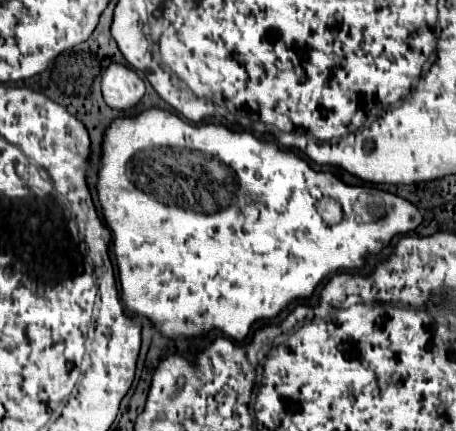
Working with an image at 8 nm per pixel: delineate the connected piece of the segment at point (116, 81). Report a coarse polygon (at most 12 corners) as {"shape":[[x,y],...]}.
{"shape":[[123,64],[101,78],[107,106],[127,110],[143,98],[145,82]]}

